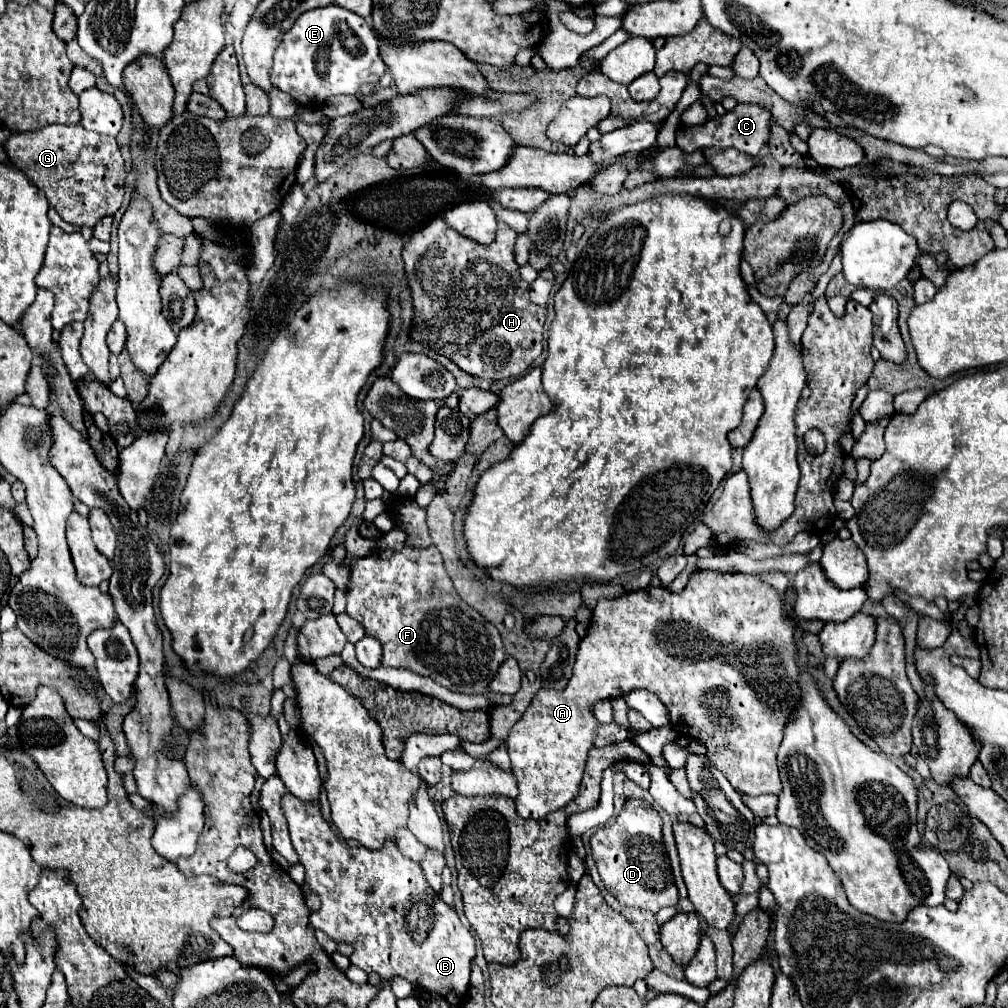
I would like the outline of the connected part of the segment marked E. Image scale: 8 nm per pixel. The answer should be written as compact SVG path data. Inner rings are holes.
M333 4L333 6L303 12L297 18L293 28L283 36L281 44L275 50L271 82L281 92L289 94L297 104L321 108L323 102L331 96L359 94L363 84L377 84L379 78L385 74L385 70L387 66L379 54L379 38L373 32L373 28L367 24L367 20Z

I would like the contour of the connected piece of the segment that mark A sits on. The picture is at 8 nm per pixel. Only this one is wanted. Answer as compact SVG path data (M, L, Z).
M713 570L693 572L689 578L689 584L679 594L673 594L667 588L659 586L659 588L645 588L639 592L629 592L629 594L623 594L621 598L615 598L615 600L601 600L593 610L593 620L589 622L587 636L579 644L577 662L573 666L573 676L569 678L565 690L541 688L535 694L535 698L531 700L531 706L525 710L525 714L519 718L519 722L509 732L507 748L509 748L513 774L517 778L517 788L519 788L519 796L515 800L517 814L521 818L539 820L539 818L545 818L547 814L559 810L561 806L569 804L579 794L579 786L581 786L583 770L585 770L585 762L587 762L587 752L593 748L595 730L599 726L599 720L593 714L593 706L601 700L621 698L633 690L653 692L663 702L663 706L669 710L669 720L671 720L671 726L675 728L675 732L679 736L687 736L691 740L703 742L707 748L705 756L707 756L707 760L711 760L711 766L721 770L723 776L731 782L731 786L737 792L749 794L749 796L761 796L761 794L779 796L781 794L781 780L779 780L779 770L777 770L777 760L775 760L777 748L783 740L783 730L785 730L787 722L791 722L791 718L795 716L795 710L801 702L799 670L795 664L795 642L793 642L793 636L795 636L795 618L791 618L793 606L795 606L795 590L793 588L785 590L785 594L779 594L779 590L775 590L773 586L763 582L763 578L757 574L723 574L723 572L713 572Z

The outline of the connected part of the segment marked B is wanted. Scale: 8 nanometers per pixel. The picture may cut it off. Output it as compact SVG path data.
M287 794L283 798L283 812L289 822L293 848L299 854L299 864L305 868L303 884L321 898L321 908L309 914L311 926L323 930L337 944L351 944L351 964L365 970L367 974L379 974L383 982L391 982L395 976L399 976L413 986L435 992L443 998L451 992L455 992L455 996L463 996L469 986L469 964L475 958L475 938L459 922L457 912L449 908L441 898L437 898L439 894L429 888L421 866L401 856L397 844L393 842L387 842L387 846L381 850L369 850L363 846L349 846L345 842L339 842L335 832L321 818L319 802L305 804Z

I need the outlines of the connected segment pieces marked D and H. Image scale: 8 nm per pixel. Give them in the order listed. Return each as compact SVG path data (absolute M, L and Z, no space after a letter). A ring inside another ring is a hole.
M627 800L617 820L599 828L591 836L591 852L607 892L611 892L623 906L659 912L665 906L677 904L679 894L673 882L669 860L665 858L661 818L651 806L643 804L641 800Z
M441 216L417 230L403 246L405 278L411 288L415 310L411 340L429 344L431 350L447 356L471 376L487 380L519 378L543 352L543 324L547 308L529 300L529 282L519 276L513 256L515 240L517 232L507 224L499 224L495 242L483 246L459 236L459 232L453 230Z

